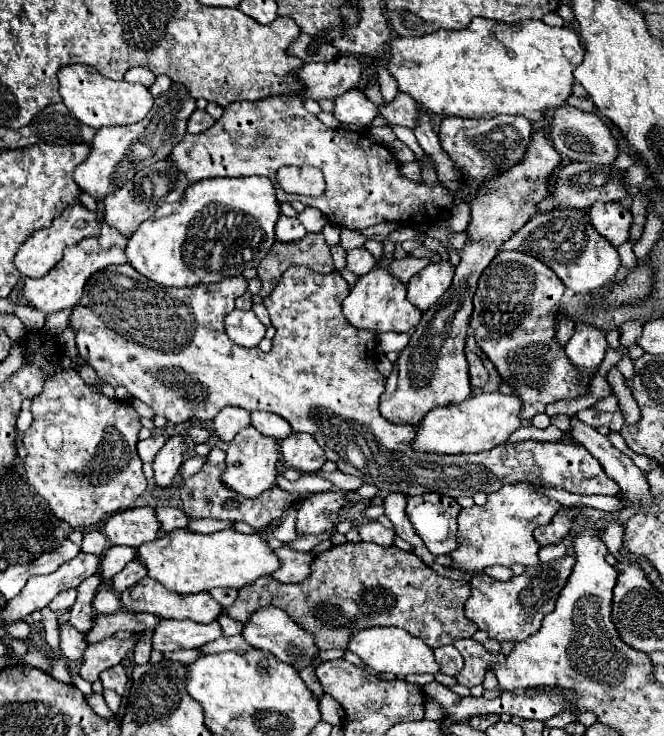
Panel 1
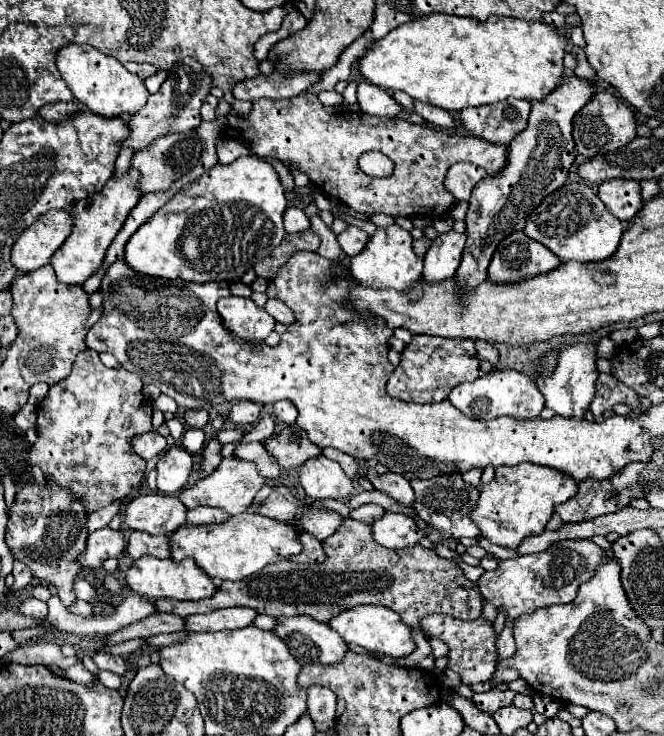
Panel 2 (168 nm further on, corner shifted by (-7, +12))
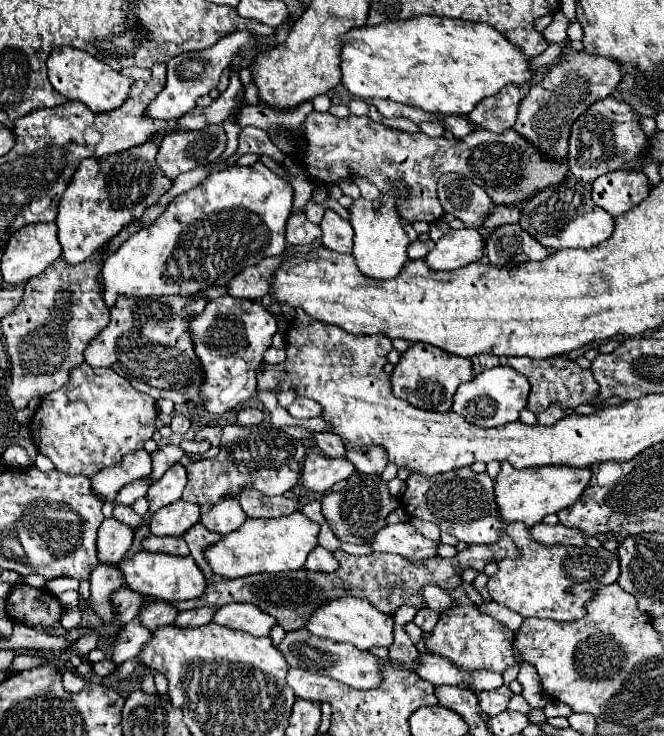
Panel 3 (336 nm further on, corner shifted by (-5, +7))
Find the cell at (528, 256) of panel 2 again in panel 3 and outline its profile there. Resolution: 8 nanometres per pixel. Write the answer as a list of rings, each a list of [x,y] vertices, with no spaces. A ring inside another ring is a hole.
[[[518,223],[500,225],[486,237],[488,261],[494,267],[516,267],[526,261],[542,261],[548,249],[530,237]]]

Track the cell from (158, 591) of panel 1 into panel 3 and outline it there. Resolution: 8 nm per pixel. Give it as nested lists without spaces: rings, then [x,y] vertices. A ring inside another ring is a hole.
[[[140,549],[136,553],[132,553],[130,557],[124,557],[118,567],[124,573],[126,585],[146,597],[158,599],[158,601],[188,601],[188,599],[196,599],[204,593],[208,581],[202,575],[202,571],[198,569],[198,565],[194,563],[194,559],[188,557],[176,557],[170,553],[148,553],[146,549]]]

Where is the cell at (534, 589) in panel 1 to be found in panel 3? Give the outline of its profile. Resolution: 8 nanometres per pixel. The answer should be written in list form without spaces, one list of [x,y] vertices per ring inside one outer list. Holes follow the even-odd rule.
[[[508,525],[508,535],[522,535],[516,539],[520,557],[504,559],[498,563],[498,573],[488,581],[488,593],[494,601],[510,607],[522,617],[552,619],[558,623],[578,621],[586,613],[586,603],[592,601],[596,589],[610,585],[620,575],[618,555],[598,547],[564,547],[564,545],[540,545],[530,535],[526,525]]]

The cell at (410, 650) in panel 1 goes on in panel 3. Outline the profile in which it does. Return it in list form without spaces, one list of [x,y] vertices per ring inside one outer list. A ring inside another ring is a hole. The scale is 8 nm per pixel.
[[[340,597],[320,605],[320,609],[316,609],[308,619],[306,629],[330,641],[352,643],[356,649],[372,649],[374,645],[388,647],[392,643],[392,615],[384,615],[368,601],[356,597]]]

